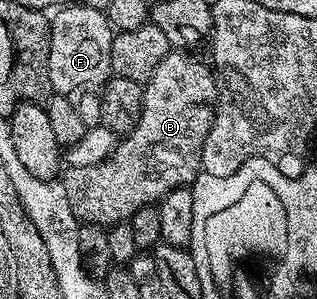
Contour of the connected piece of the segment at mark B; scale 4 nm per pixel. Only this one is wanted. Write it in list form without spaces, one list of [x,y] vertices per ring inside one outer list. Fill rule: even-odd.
[[[170,51],[143,87],[142,113],[136,126],[119,139],[112,155],[99,164],[67,167],[61,173],[60,179],[68,194],[68,202],[79,221],[103,226],[129,221],[138,210],[157,205],[172,190],[190,186],[202,171],[202,147],[214,121],[217,98],[218,82],[211,65],[207,61],[205,64],[197,60],[189,51]]]

